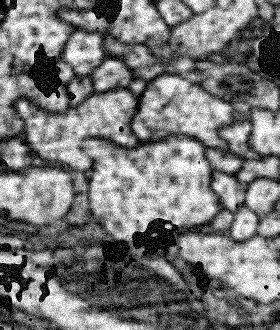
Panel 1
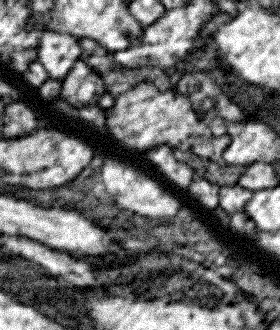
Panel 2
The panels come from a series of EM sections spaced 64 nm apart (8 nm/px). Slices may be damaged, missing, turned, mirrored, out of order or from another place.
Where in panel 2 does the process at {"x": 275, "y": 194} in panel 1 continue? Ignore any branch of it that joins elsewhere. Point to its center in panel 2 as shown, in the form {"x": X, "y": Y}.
{"x": 232, "y": 198}

